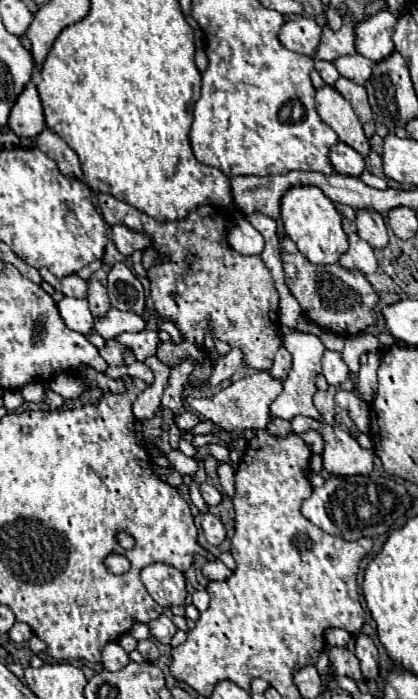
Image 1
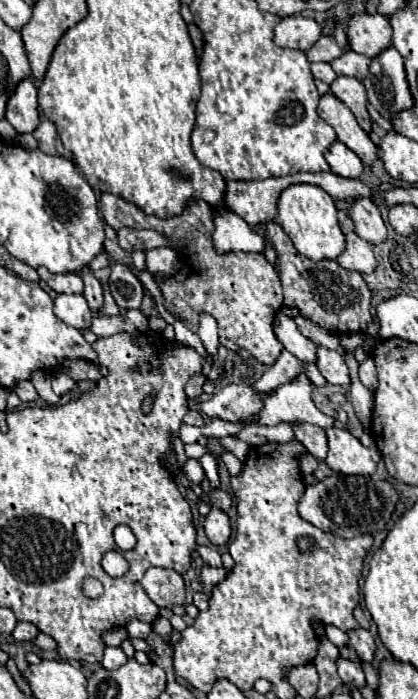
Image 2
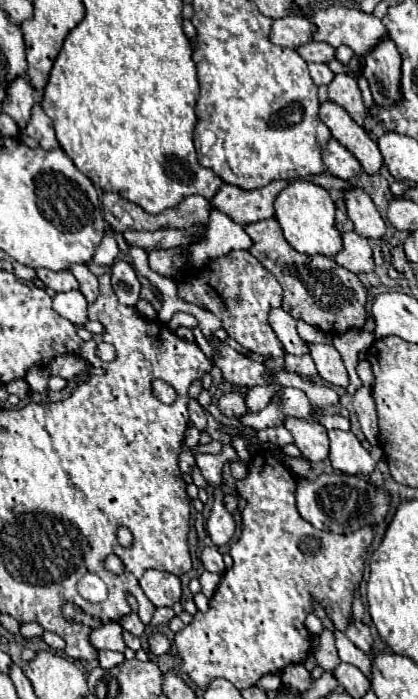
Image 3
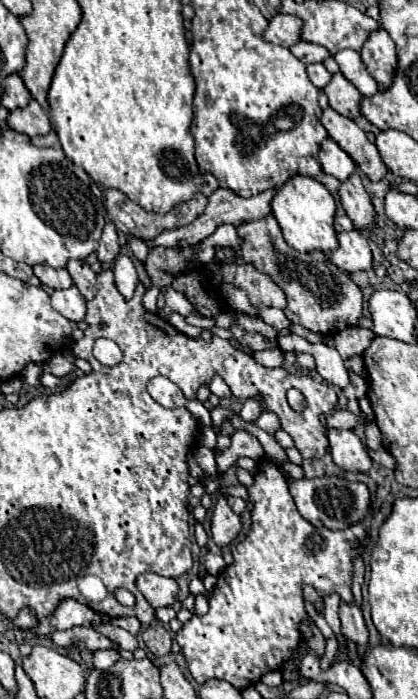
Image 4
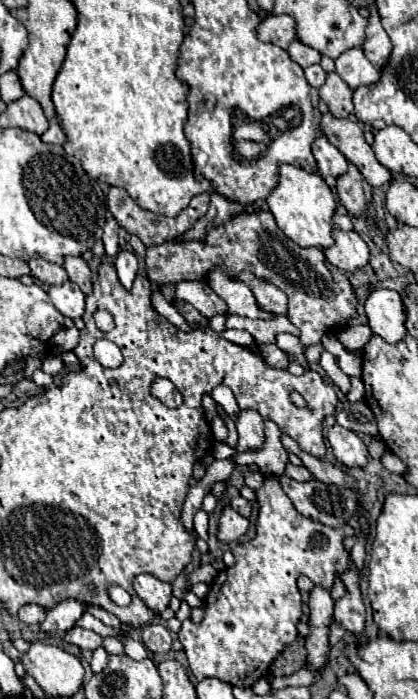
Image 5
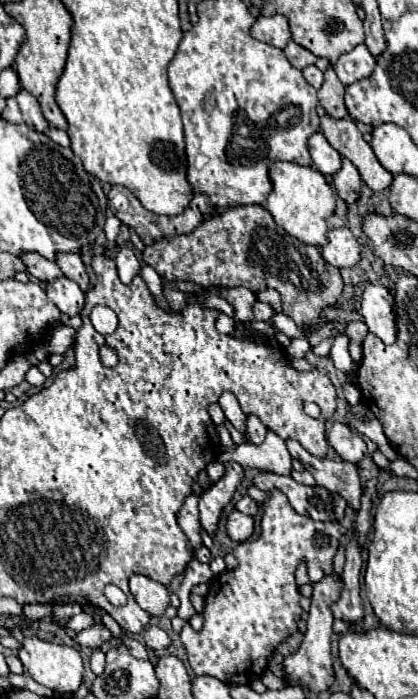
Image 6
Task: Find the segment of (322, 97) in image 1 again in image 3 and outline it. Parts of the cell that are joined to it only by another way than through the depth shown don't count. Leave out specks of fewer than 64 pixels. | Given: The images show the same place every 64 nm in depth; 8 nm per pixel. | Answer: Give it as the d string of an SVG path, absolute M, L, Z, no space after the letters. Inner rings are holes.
M330 100L320 106L320 120L330 128L332 138L336 138L348 152L356 156L362 170L366 174L378 174L382 168L382 154L374 140L366 134L364 128L360 128L348 112L344 112L340 106L332 104Z

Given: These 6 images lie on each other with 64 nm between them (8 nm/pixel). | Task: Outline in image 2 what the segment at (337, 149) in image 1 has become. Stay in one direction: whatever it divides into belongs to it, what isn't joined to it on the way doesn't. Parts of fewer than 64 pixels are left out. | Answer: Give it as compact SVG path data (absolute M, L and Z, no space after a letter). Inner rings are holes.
M338 140L326 150L324 156L326 156L330 170L342 178L358 178L364 170L360 158Z

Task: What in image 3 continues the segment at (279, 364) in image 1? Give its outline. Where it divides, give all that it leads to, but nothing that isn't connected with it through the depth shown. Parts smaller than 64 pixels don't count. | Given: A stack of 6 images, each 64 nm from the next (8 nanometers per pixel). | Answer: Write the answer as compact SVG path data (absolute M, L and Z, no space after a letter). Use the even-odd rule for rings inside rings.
M286 354L286 370L294 372L294 374L300 374L304 378L316 378L318 376L314 360L312 360L310 354L304 354L304 356ZM272 384L268 388L260 386L260 388L252 388L248 394L246 394L246 408L248 408L248 414L254 414L254 412L260 412L262 408L268 406L270 398L272 398L272 392L276 388L272 388Z

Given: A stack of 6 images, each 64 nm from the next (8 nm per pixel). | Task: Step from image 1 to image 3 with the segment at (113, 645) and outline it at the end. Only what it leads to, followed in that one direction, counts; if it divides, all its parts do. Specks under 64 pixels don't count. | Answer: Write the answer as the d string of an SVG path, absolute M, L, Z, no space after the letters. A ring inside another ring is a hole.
M102 650L98 652L98 662L102 668L114 668L116 664L120 664L124 660L124 654L122 652L112 652L112 650Z

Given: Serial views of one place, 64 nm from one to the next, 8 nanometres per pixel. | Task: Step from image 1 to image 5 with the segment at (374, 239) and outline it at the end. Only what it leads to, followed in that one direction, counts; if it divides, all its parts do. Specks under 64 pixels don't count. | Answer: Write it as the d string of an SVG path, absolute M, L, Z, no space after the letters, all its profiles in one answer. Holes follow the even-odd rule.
M354 164L348 166L348 172L336 178L336 192L348 212L360 216L364 210L364 192L362 192L362 174Z

